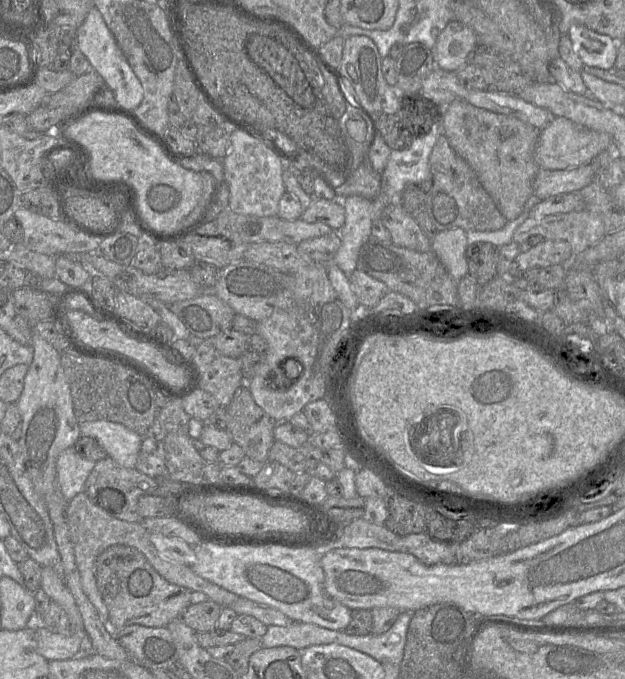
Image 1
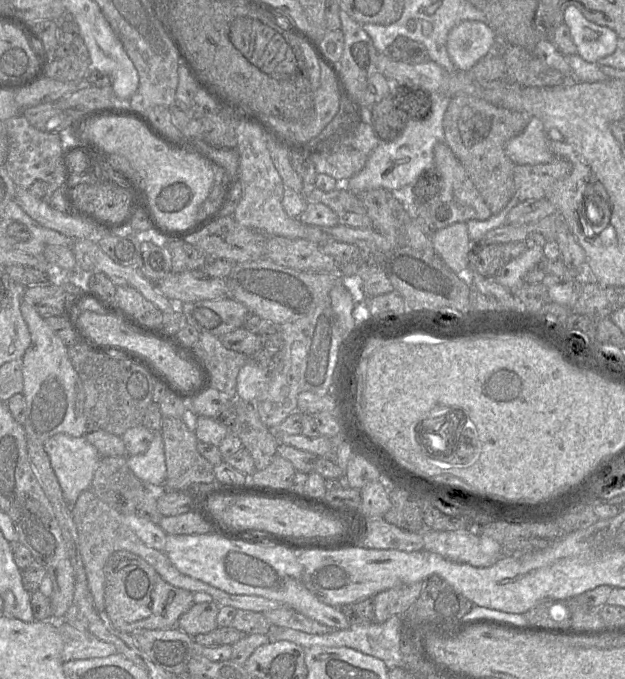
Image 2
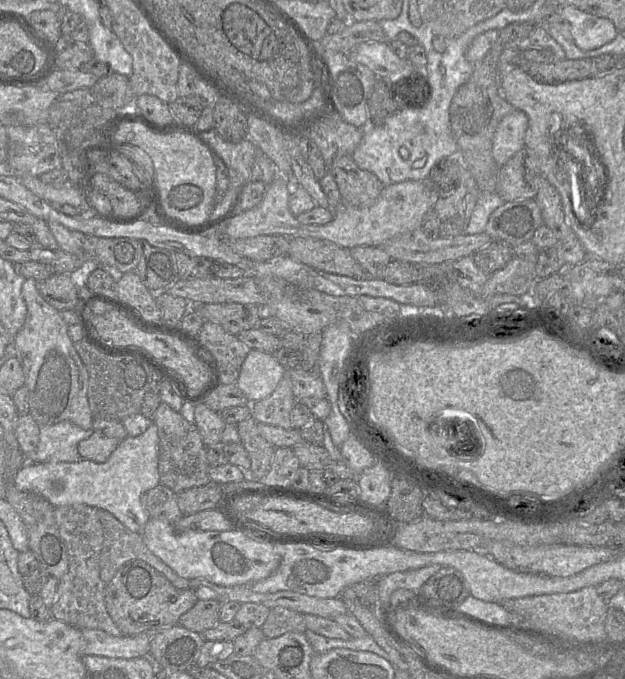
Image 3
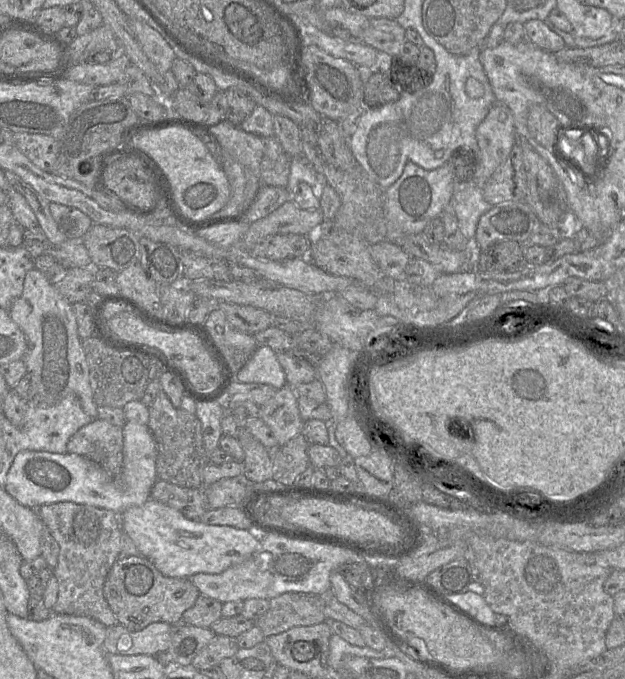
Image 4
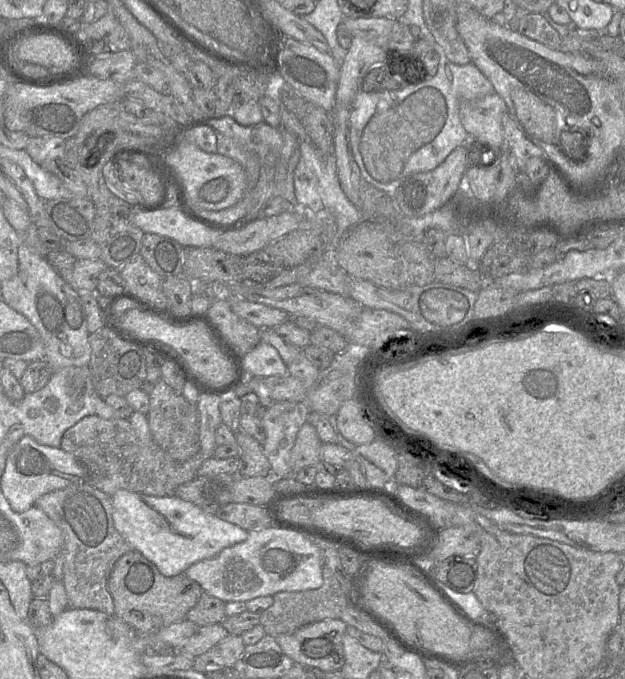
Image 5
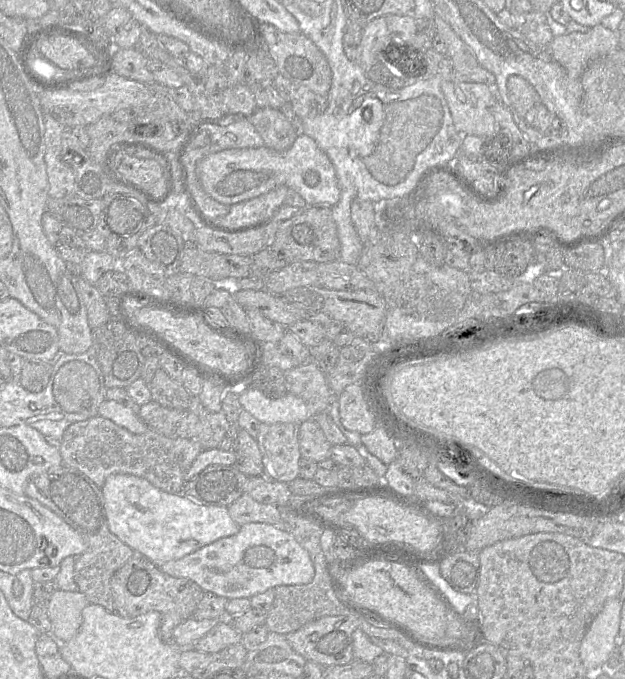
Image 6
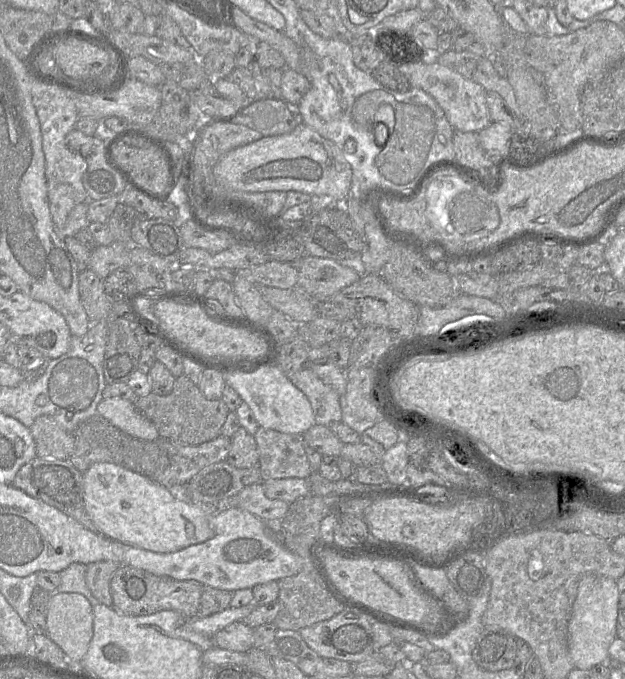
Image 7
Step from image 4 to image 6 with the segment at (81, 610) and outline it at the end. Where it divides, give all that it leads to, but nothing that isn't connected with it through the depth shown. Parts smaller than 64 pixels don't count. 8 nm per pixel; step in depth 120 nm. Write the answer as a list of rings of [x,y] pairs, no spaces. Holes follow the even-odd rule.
[[[62,464],[32,476],[27,482],[25,495],[52,510],[82,537],[85,543],[84,552],[72,556],[75,557],[73,576],[78,591],[90,604],[97,604],[109,612],[115,612],[110,580],[134,555],[134,551],[109,530],[101,488],[79,470]]]

